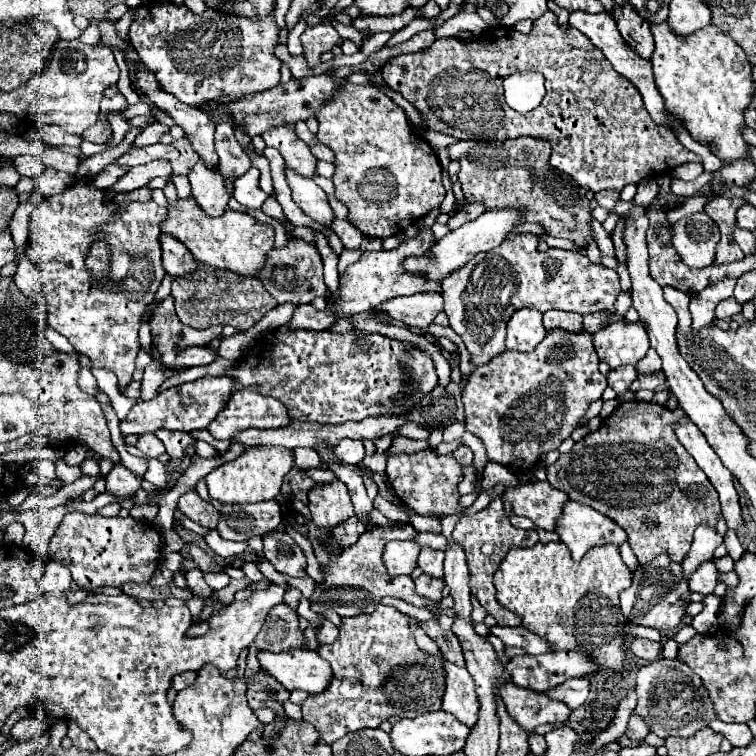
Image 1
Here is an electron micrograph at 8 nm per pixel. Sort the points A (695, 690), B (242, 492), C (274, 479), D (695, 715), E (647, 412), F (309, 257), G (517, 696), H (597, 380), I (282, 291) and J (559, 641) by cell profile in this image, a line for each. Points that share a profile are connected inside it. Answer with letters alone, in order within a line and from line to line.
A D
B C
E
F I
G
H
J

